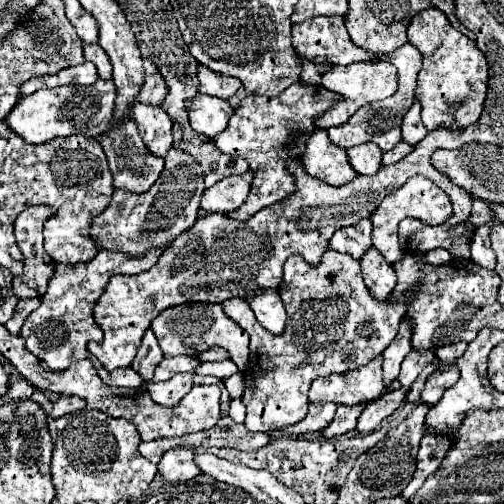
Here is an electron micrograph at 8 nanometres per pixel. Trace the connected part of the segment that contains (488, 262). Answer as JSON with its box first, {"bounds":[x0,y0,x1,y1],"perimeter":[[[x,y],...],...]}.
{"bounds":[471,226,495,270],"perimeter":[[[489,226],[477,228],[475,240],[471,242],[471,260],[483,268],[495,270],[495,254],[489,242]]]}

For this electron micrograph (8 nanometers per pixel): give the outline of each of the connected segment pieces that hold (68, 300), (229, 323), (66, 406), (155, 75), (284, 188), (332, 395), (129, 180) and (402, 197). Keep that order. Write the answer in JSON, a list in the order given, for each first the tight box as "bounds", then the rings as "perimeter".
[{"bounds":[21,248,165,388],"perimeter":[[[153,248],[153,250],[149,250],[149,254],[143,254],[141,258],[129,258],[129,256],[125,256],[121,252],[113,252],[113,250],[99,250],[95,260],[87,262],[85,266],[57,264],[55,276],[51,278],[47,292],[41,296],[41,306],[25,320],[25,324],[21,328],[21,336],[25,338],[27,350],[33,352],[41,362],[45,362],[45,366],[53,372],[61,372],[61,370],[69,368],[73,362],[77,362],[81,358],[89,358],[95,364],[99,376],[105,384],[121,386],[121,388],[139,388],[143,384],[143,378],[135,370],[121,368],[121,370],[109,372],[101,364],[97,364],[97,360],[93,360],[91,352],[87,350],[89,340],[101,340],[101,336],[103,336],[101,328],[93,322],[93,304],[105,290],[111,276],[145,272],[159,260],[163,250],[165,248]]]},{"bounds":[151,304,249,372],"perimeter":[[[181,304],[167,308],[151,322],[151,330],[155,332],[165,358],[179,354],[197,356],[209,348],[223,348],[241,372],[247,366],[249,334],[221,310],[221,304]]]},{"bounds":[51,396,85,418],"perimeter":[[[61,396],[55,404],[53,404],[53,410],[51,410],[51,418],[59,418],[59,416],[65,416],[69,412],[77,412],[77,410],[83,410],[85,408],[85,400],[79,398],[79,396]]]},{"bounds":[139,60,169,106],"perimeter":[[[145,60],[145,84],[139,94],[139,102],[145,102],[149,106],[163,106],[163,98],[169,92],[165,86],[165,78],[161,78],[161,72],[157,72],[157,66],[153,62]]]},{"bounds":[213,82,339,220],"perimeter":[[[297,82],[287,90],[283,90],[279,96],[269,98],[269,96],[249,94],[239,102],[233,118],[229,120],[229,126],[221,134],[217,134],[213,142],[223,154],[245,158],[253,172],[253,182],[251,182],[249,198],[243,202],[243,206],[225,216],[233,220],[251,218],[261,208],[271,206],[295,192],[293,176],[287,172],[285,164],[289,156],[299,158],[303,154],[309,136],[315,132],[315,126],[313,126],[315,114],[325,112],[337,100],[339,98],[333,92],[325,90],[323,86],[309,86],[309,84]]]},{"bounds":[309,356,383,404],"perimeter":[[[381,356],[371,360],[367,366],[345,374],[331,374],[313,380],[309,390],[311,402],[335,402],[335,404],[365,404],[377,400],[383,392]]]},{"bounds":[99,118,163,194],"perimeter":[[[129,118],[119,128],[111,128],[107,134],[101,134],[99,142],[101,142],[101,146],[107,154],[109,170],[113,174],[113,186],[115,188],[123,188],[127,192],[143,194],[155,184],[155,180],[159,178],[159,174],[163,170],[163,158],[157,158],[157,156],[153,156],[145,150],[145,144],[139,136],[135,120]]]},{"bounds":[371,176,453,264],"perimeter":[[[413,176],[399,190],[385,196],[381,208],[377,208],[377,212],[371,216],[371,222],[373,222],[373,246],[383,254],[383,258],[389,264],[393,264],[393,262],[403,258],[403,250],[399,248],[399,242],[397,242],[397,226],[399,226],[399,222],[403,218],[415,218],[415,220],[421,220],[427,225],[435,226],[445,224],[451,214],[453,214],[453,206],[451,206],[449,196],[439,186],[429,182],[429,178]]]}]

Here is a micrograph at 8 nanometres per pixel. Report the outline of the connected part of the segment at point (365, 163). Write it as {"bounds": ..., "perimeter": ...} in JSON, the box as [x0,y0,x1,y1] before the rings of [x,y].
{"bounds":[347,144,383,176],"perimeter":[[[361,144],[347,150],[347,158],[353,170],[357,174],[367,174],[367,176],[377,174],[377,170],[381,168],[381,156],[383,152],[373,144]]]}

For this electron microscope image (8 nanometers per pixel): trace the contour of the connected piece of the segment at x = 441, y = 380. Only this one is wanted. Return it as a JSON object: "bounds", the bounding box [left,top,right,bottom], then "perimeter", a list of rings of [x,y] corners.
{"bounds":[421,366,459,406],"perimeter":[[[441,366],[439,370],[435,370],[429,378],[427,384],[421,392],[421,402],[425,402],[427,406],[433,406],[439,402],[439,398],[443,396],[443,392],[447,388],[451,388],[455,382],[459,380],[459,368],[453,366]]]}

